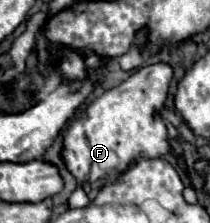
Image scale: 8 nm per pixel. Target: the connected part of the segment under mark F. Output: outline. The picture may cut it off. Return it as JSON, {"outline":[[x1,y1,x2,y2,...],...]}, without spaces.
{"outline":[[158,63,142,67,124,83,94,99,82,115,66,129,62,141,62,159,66,169,82,181,96,181,102,177,118,177,138,159,162,157,170,151,166,127,160,113,156,113,168,95,172,67]]}

